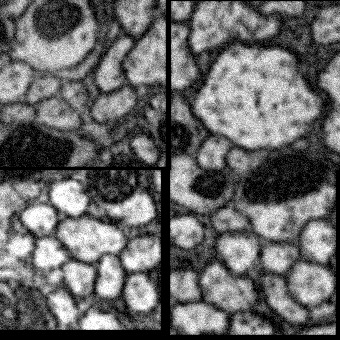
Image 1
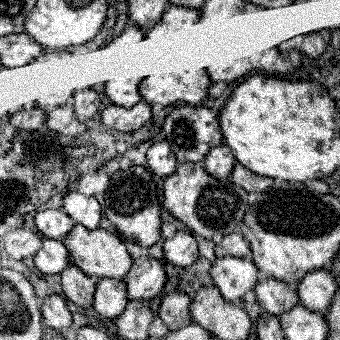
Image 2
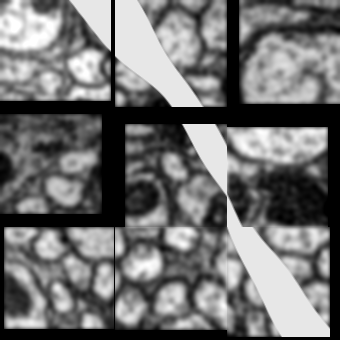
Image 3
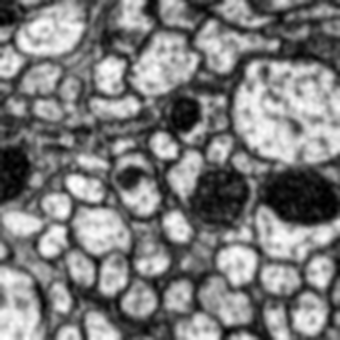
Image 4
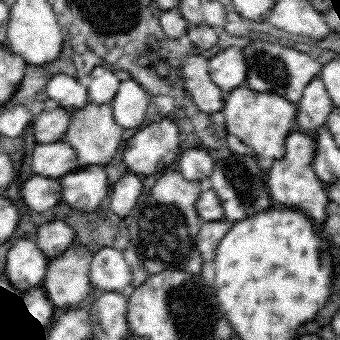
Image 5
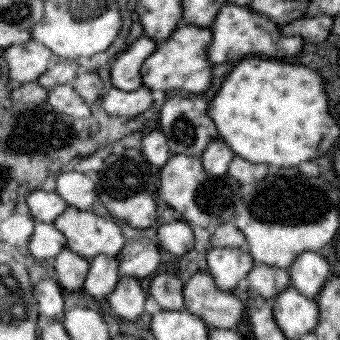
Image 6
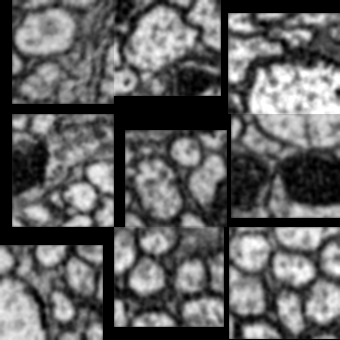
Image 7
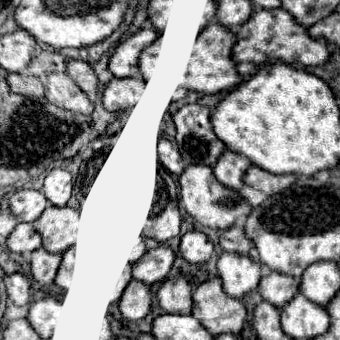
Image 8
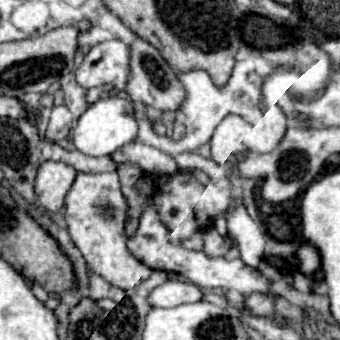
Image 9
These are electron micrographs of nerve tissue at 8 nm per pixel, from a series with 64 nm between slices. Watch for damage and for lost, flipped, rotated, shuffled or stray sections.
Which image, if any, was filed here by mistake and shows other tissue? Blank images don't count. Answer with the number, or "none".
9

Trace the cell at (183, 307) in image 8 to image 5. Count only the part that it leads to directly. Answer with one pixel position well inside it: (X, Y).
(52, 239)

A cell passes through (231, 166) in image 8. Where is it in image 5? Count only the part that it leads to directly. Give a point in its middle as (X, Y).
(209, 208)

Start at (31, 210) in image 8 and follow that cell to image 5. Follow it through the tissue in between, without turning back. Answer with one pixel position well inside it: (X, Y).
(103, 85)

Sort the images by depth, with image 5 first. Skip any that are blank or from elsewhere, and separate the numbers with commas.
5, 7, 4, 3, 2, 6, 1, 8

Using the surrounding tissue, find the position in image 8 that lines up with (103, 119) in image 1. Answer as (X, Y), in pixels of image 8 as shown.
(107, 109)

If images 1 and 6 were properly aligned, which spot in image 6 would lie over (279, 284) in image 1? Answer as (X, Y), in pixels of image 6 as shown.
(259, 309)

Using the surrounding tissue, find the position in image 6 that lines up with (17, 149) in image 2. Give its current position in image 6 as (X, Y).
(12, 127)

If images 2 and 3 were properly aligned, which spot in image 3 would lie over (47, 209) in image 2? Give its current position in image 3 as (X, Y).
(23, 195)

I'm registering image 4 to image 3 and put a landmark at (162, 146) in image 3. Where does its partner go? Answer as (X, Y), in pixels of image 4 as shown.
(149, 126)

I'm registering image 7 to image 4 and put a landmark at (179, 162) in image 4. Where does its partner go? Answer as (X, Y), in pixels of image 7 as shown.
(198, 169)

